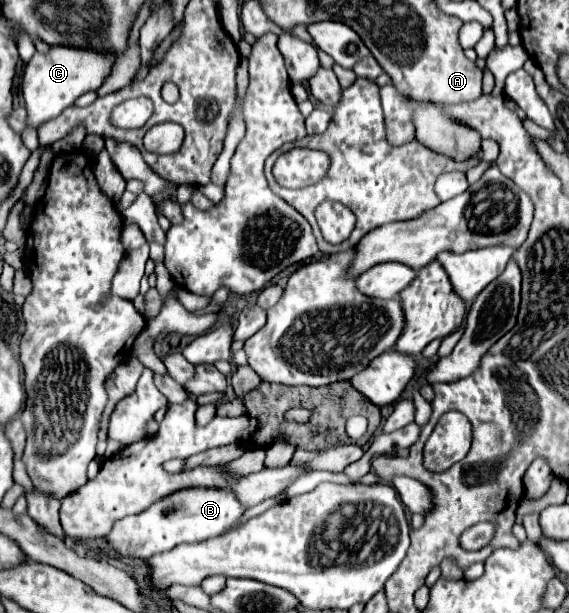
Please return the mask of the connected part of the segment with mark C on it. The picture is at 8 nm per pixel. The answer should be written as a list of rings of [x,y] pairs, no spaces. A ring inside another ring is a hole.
[[[50,46],[50,50],[44,54],[36,52],[24,70],[24,102],[28,110],[28,126],[38,128],[42,122],[72,106],[78,96],[90,90],[98,90],[110,76],[114,60],[116,58],[108,56],[106,52],[68,46]]]

